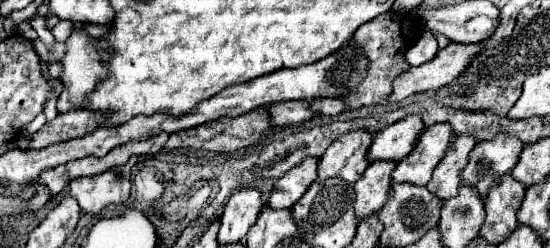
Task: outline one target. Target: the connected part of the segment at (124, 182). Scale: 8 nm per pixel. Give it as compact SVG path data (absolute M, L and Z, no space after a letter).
M133 155L125 166L111 168L97 176L71 180L69 194L79 202L85 213L98 214L107 204L125 204L131 188L131 166L137 162L139 158Z

